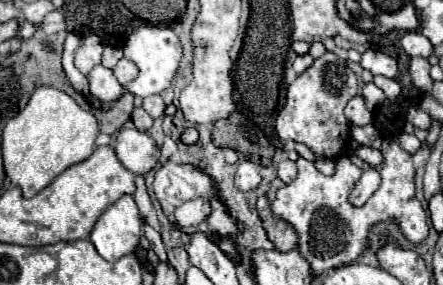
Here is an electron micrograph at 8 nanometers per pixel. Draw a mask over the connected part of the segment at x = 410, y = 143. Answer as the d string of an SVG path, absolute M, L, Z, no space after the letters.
M402 132L402 134L398 136L398 140L396 140L396 142L400 144L400 148L402 148L402 150L406 150L406 152L410 152L410 154L418 152L418 150L420 150L420 146L422 146L422 142L420 142L414 134L406 134L406 132Z

